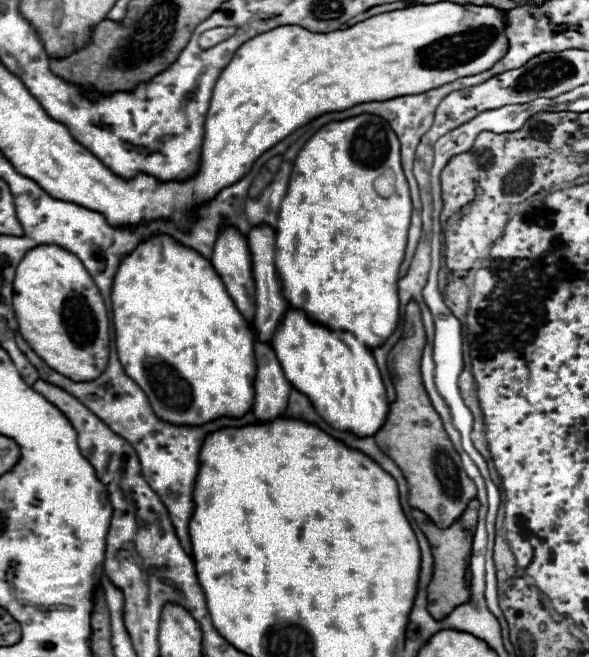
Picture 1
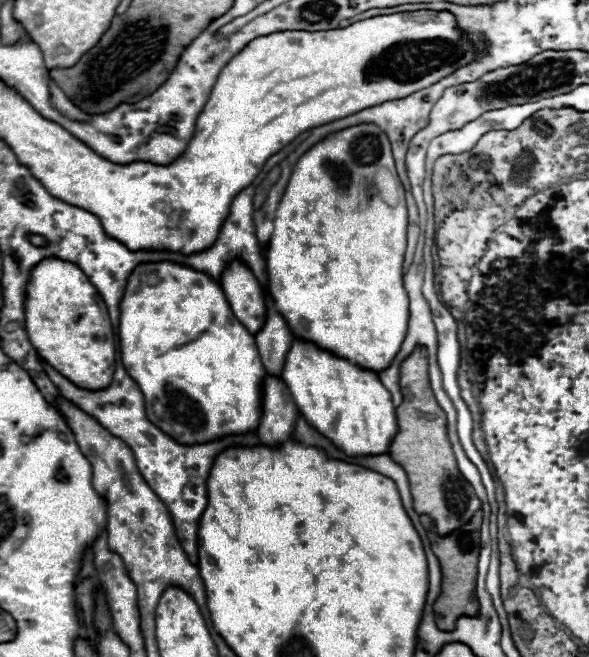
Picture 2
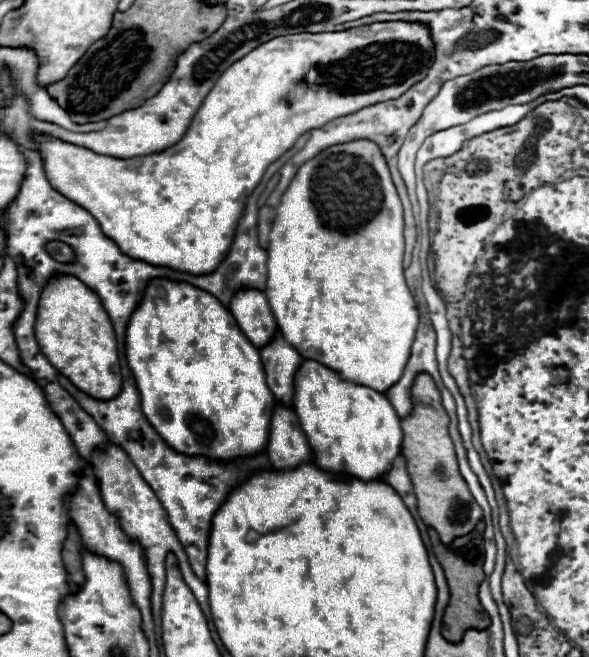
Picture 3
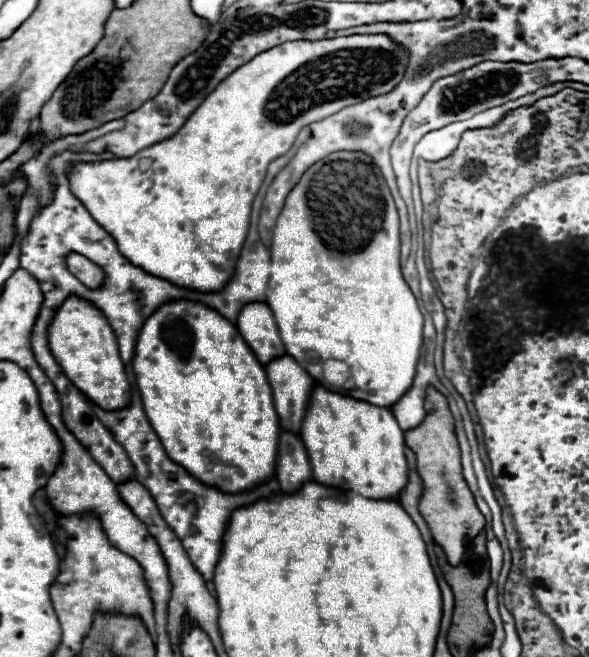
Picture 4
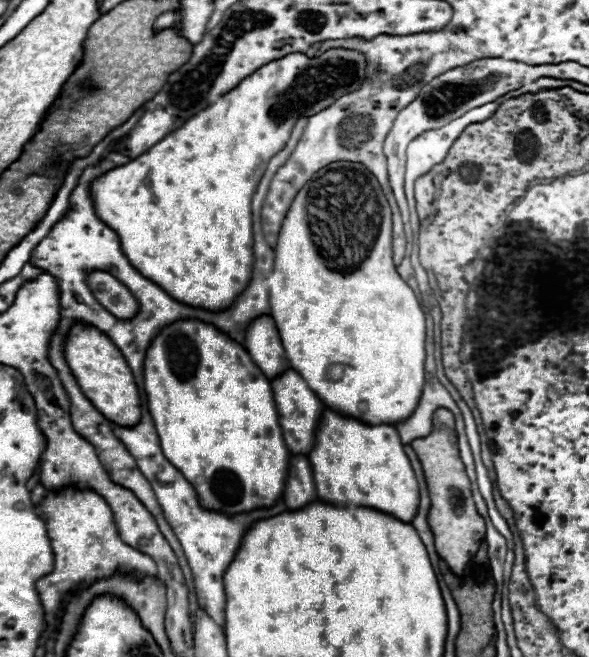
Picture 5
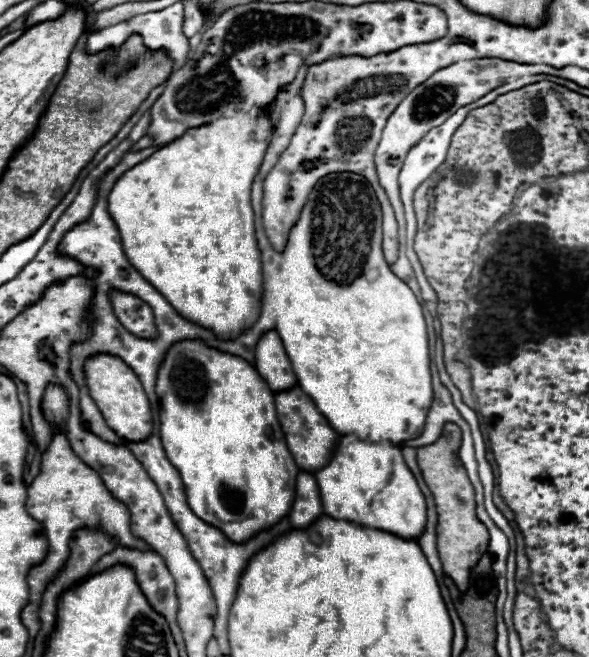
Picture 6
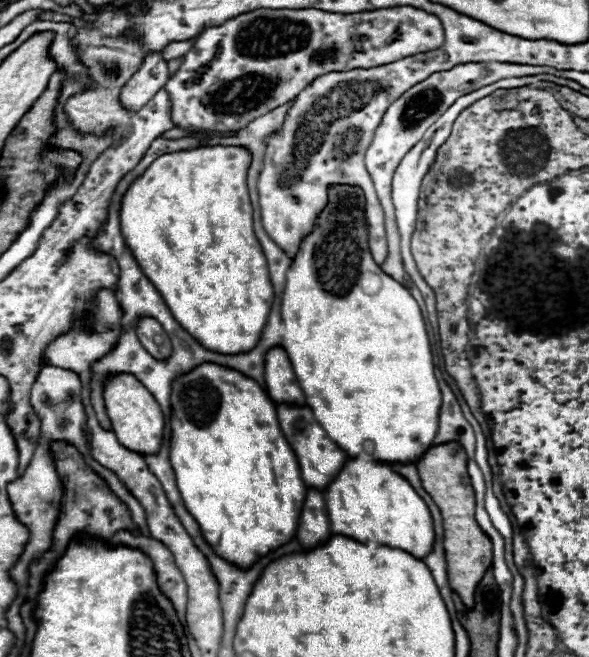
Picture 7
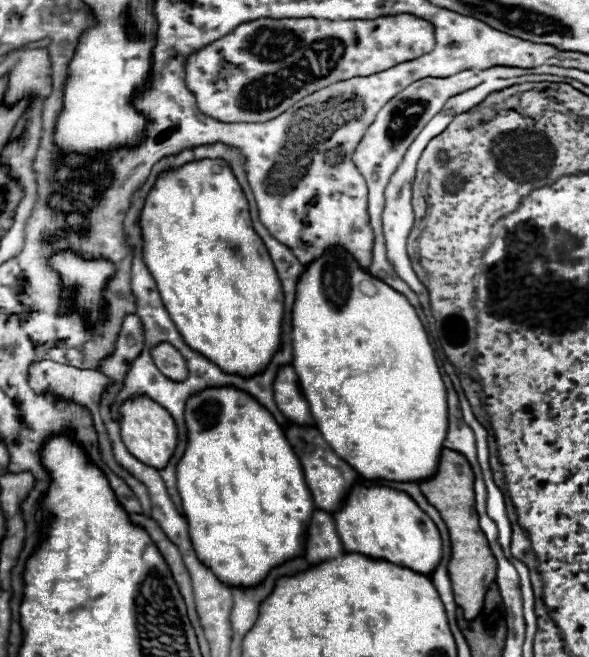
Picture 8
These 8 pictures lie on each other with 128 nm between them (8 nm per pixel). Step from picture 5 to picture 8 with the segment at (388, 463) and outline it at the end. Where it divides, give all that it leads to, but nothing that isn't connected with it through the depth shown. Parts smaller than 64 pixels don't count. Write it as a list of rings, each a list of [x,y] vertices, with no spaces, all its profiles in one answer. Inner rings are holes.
[[[358,476],[342,508],[332,514],[336,532],[348,552],[362,552],[370,558],[384,558],[430,576],[442,558],[442,540],[436,524],[420,506],[400,490],[380,482],[366,482]]]

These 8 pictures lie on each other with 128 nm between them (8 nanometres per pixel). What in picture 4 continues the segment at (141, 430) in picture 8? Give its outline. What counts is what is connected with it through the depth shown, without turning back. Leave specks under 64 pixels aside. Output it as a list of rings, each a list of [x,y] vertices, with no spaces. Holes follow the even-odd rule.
[[[74,294],[68,296],[56,310],[52,324],[48,326],[48,348],[70,382],[92,402],[104,406],[104,410],[128,406],[130,384],[118,354],[116,336],[108,326],[104,314],[94,304]]]

